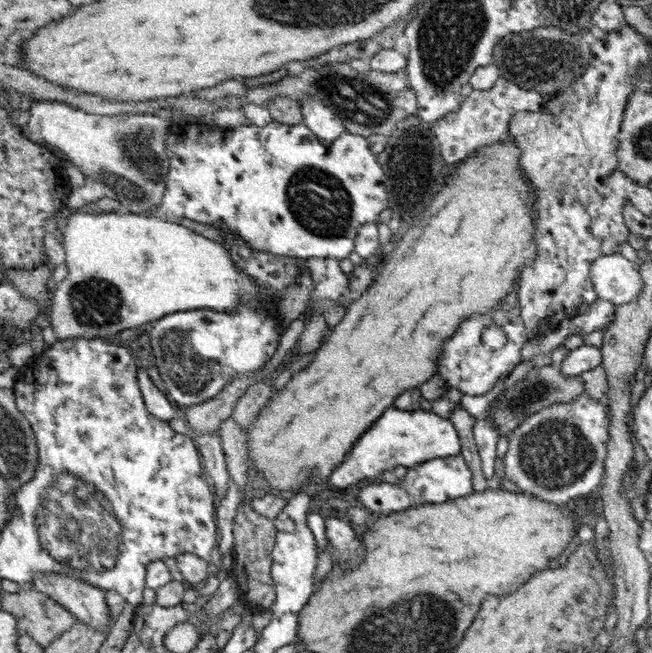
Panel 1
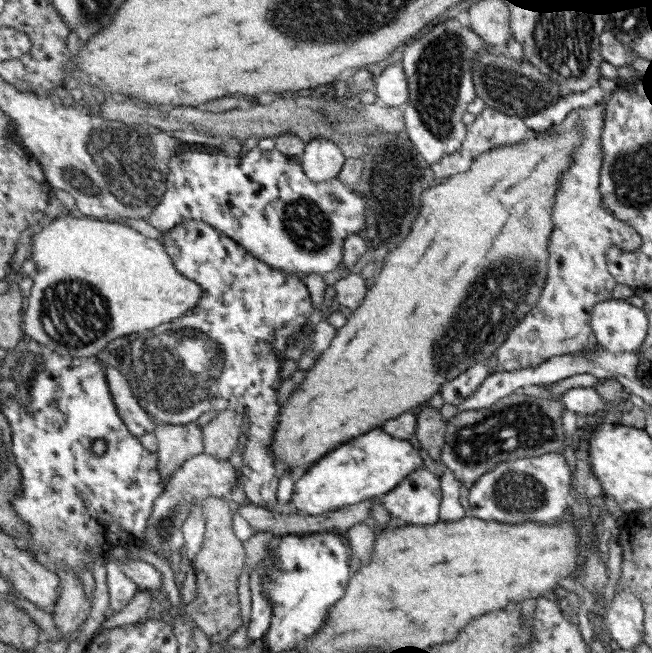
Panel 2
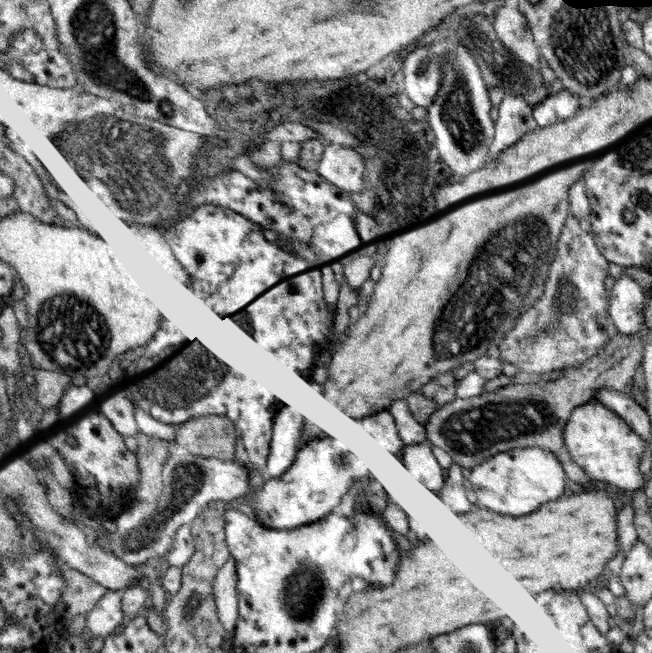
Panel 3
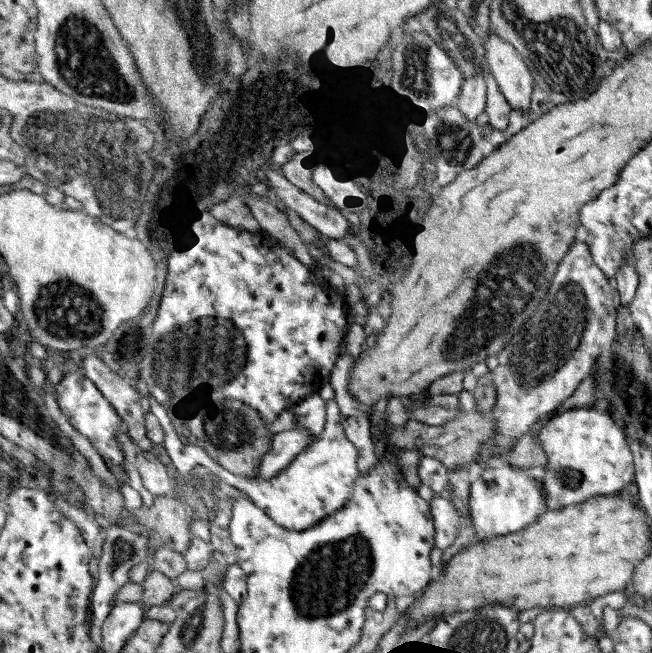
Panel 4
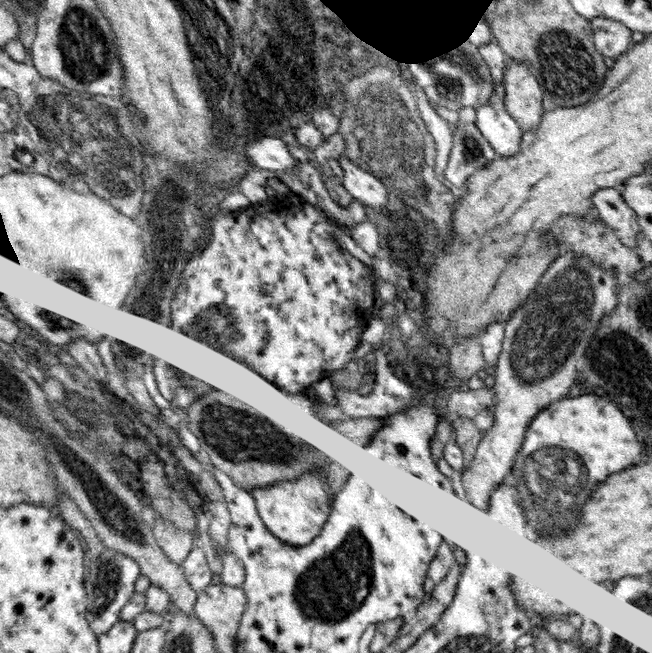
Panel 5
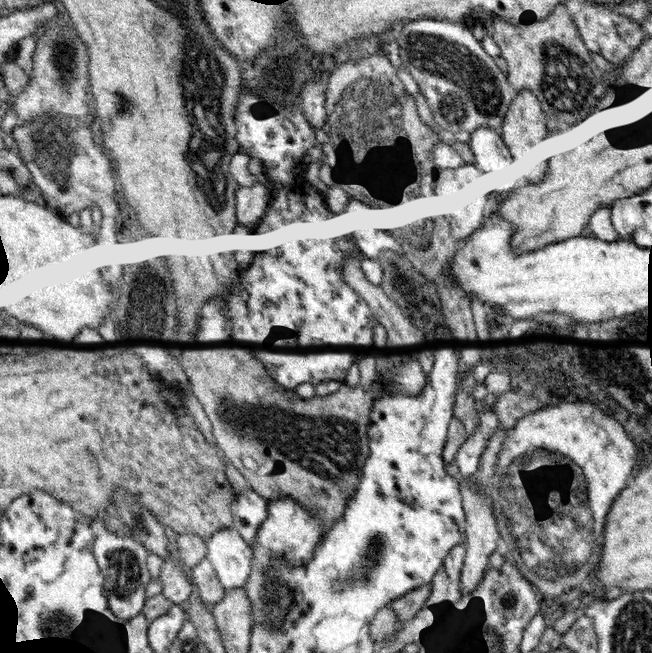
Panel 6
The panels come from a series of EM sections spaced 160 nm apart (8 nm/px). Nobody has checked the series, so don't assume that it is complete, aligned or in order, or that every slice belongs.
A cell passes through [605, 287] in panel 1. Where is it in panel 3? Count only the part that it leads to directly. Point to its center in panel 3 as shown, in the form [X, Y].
[625, 306]

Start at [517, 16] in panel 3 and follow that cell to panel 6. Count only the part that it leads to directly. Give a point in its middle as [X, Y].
[524, 130]

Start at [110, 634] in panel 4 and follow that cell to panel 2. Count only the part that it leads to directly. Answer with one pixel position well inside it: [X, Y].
[122, 590]

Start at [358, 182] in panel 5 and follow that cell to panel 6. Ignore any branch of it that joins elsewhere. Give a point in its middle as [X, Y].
[371, 240]

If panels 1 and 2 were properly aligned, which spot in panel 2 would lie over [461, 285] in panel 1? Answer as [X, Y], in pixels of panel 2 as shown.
[442, 315]

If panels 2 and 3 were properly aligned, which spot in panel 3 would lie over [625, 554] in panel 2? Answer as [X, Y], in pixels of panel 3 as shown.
[630, 543]

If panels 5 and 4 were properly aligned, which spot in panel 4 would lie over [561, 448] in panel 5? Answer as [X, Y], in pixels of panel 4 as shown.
[556, 457]

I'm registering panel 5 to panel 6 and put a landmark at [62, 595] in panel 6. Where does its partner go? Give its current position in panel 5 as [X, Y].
[46, 619]

